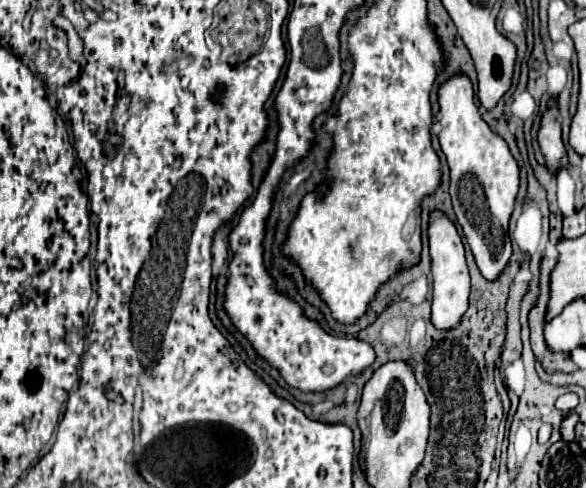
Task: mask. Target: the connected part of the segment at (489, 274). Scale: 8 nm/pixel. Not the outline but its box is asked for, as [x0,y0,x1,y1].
[438,70,518,280]

